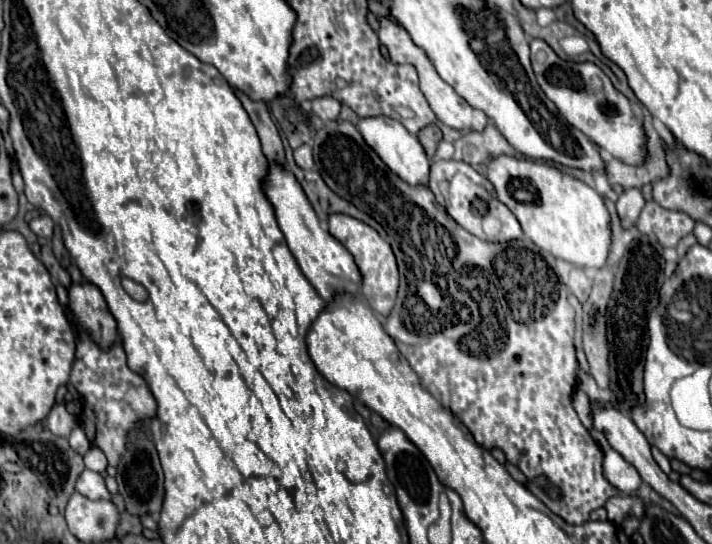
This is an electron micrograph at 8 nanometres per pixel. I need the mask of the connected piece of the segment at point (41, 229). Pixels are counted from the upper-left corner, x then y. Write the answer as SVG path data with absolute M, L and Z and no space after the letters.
M41 215L41 217L33 219L33 221L29 223L29 227L33 229L33 233L35 233L37 237L49 239L49 237L53 235L53 221L51 221L49 215Z

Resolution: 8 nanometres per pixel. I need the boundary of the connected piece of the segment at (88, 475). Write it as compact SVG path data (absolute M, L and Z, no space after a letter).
M85 469L77 479L77 491L89 499L111 499L111 493L105 487L105 481L99 473Z

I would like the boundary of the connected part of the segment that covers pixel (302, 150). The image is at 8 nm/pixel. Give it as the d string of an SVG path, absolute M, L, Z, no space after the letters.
M301 145L295 149L295 163L301 169L313 169L313 153L311 153L311 145Z

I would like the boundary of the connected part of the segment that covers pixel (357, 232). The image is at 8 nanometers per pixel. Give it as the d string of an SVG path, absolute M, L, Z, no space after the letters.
M335 213L329 217L329 233L347 247L347 251L355 257L359 271L363 275L363 285L361 285L361 293L367 299L367 303L371 305L371 309L379 311L381 315L389 315L389 311L395 305L395 297L397 297L397 287L399 287L399 271L397 271L397 261L393 255L391 245L387 245L387 241L367 223L355 219L355 217L347 217L345 213Z

